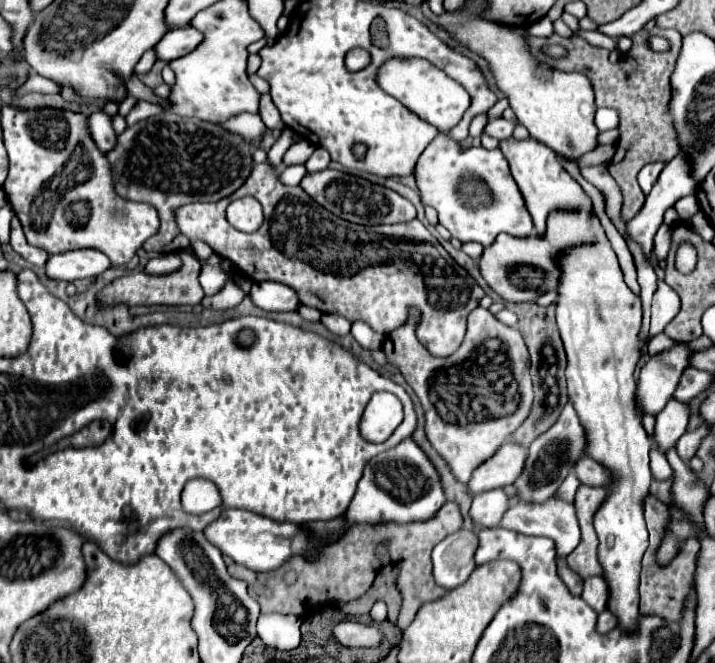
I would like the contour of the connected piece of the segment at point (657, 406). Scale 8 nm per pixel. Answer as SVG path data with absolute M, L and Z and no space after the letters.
M678 342L666 352L660 352L648 360L640 372L636 394L640 394L640 406L650 414L658 414L672 398L682 372L690 366L692 350L688 344Z

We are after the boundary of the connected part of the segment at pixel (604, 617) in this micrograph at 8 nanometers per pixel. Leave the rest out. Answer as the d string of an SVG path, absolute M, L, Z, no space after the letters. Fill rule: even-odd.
M604 610L600 616L598 616L598 628L602 632L610 632L612 628L616 628L616 616L612 616L610 610Z

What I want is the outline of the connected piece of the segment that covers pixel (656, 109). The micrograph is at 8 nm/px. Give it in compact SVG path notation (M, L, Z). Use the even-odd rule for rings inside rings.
M662 28L654 30L640 30L632 36L632 48L628 50L628 60L618 60L616 64L606 62L606 48L590 46L584 38L572 36L572 38L562 38L558 34L552 34L550 38L528 38L528 48L530 52L536 50L542 54L544 44L562 44L568 50L566 58L554 60L544 56L544 64L552 66L554 70L562 72L580 72L584 74L594 88L596 94L596 106L608 106L620 110L620 144L616 146L614 160L610 162L608 170L622 188L624 194L624 204L622 204L622 216L626 220L632 220L640 208L644 206L644 192L638 186L638 172L642 166L650 162L670 162L678 152L680 144L676 138L676 130L672 126L672 116L668 112L668 102L672 98L672 88L670 88L670 74L674 72L678 52L680 52L680 40L682 36L674 30L666 32ZM652 34L660 34L670 40L672 48L668 52L652 52L646 44L646 38Z

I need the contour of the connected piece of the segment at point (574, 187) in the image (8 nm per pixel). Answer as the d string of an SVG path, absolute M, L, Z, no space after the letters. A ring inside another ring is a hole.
M506 138L500 140L500 150L510 164L510 172L526 200L526 208L534 220L534 228L538 234L546 230L546 218L550 210L592 210L592 202L582 190L582 186L564 170L558 156L538 140L516 140Z

